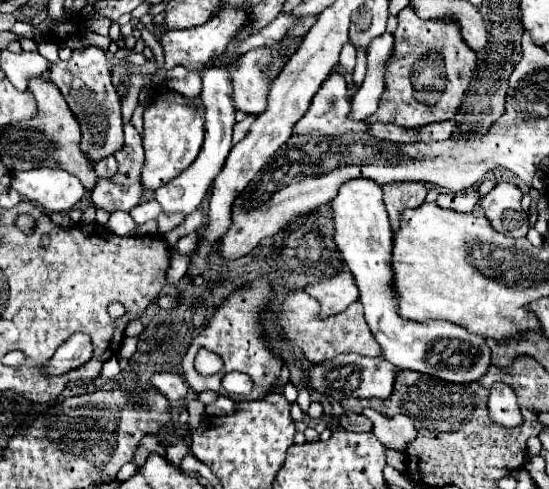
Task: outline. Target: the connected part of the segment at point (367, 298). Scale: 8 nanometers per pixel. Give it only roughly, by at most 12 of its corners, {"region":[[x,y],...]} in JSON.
{"region":[[344,182],[336,246],[366,322],[396,368],[478,382],[486,338],[446,320],[398,318],[382,188]]}

